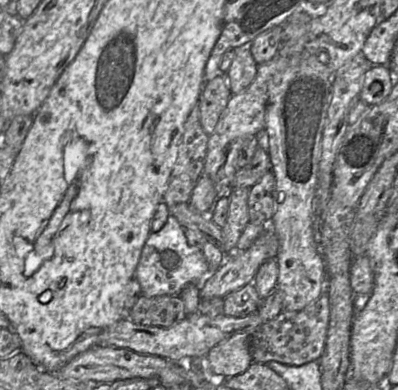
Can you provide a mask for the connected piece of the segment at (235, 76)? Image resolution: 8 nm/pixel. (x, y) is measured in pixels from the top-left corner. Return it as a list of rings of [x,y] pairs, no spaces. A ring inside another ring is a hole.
[[[247,43],[234,49],[236,55],[225,73],[232,94],[244,91],[256,76],[258,64],[251,54],[250,46],[251,43]]]

